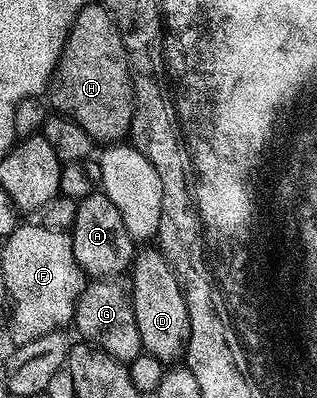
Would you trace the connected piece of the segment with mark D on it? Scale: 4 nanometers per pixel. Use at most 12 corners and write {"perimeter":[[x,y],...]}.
{"perimeter":[[158,250],[134,257],[129,295],[143,352],[184,355],[187,303]]}

